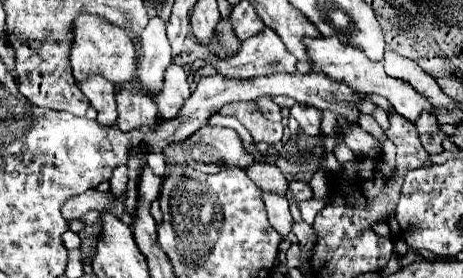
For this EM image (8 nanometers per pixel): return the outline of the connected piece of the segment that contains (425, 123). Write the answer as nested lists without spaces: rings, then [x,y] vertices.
[[[423,111],[423,115],[419,115],[419,119],[415,121],[415,127],[417,127],[417,133],[429,133],[429,135],[433,135],[433,133],[437,133],[439,129],[441,129],[441,125],[439,125],[439,121],[435,119],[435,115],[431,115],[429,111]]]

